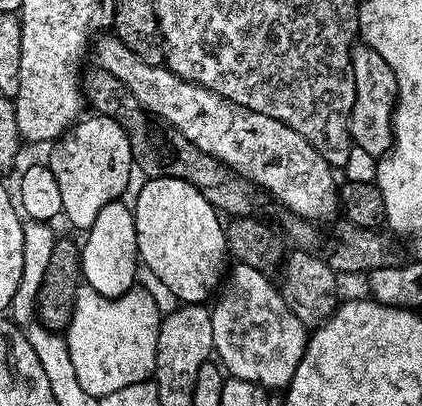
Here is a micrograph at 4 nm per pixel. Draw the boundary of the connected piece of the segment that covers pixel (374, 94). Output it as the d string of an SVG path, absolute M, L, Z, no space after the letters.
M365 43L356 44L351 50L351 66L355 88L351 112L351 139L355 147L369 151L375 158L380 158L388 153L395 140L395 76L389 63L385 63L385 59L381 59L381 55L377 55L377 51L373 51Z

